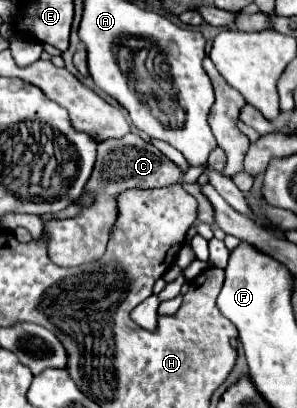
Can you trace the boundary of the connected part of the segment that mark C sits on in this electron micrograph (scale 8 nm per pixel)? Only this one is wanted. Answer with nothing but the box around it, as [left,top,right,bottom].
[43,134,181,266]

